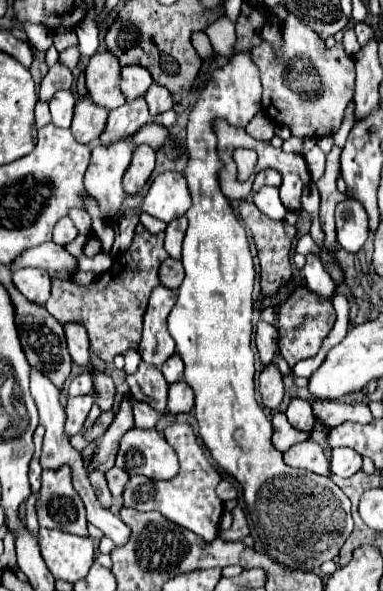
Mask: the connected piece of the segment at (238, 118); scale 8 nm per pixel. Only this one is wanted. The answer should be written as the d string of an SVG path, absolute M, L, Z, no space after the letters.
M239 52L235 54L229 64L225 64L223 68L215 70L213 76L211 76L211 82L205 86L205 90L201 92L199 100L195 102L191 114L189 114L189 124L187 124L187 154L189 154L189 162L187 162L187 168L185 168L185 178L187 178L187 186L189 186L189 192L191 192L191 198L193 198L193 204L191 208L187 210L187 220L189 220L189 228L185 233L185 242L183 242L183 268L185 268L185 280L183 284L179 286L177 290L177 302L167 318L167 324L169 324L169 334L171 338L175 340L177 344L177 354L181 356L181 360L185 362L185 382L193 388L195 392L195 418L199 422L199 434L205 442L205 446L211 450L211 456L215 458L215 462L227 472L231 474L241 486L243 486L243 498L245 498L245 504L247 504L247 510L249 510L249 518L259 536L259 544L261 548L265 550L267 556L271 556L275 562L287 566L287 568L297 568L297 570L315 570L319 568L323 562L327 560L333 560L341 546L345 544L345 540L349 538L349 534L353 532L353 518L351 518L351 502L349 498L343 494L343 490L333 484L329 478L325 476L319 476L319 474L313 474L313 472L307 472L307 470L297 470L297 468L291 468L283 462L283 454L279 450L275 450L275 446L271 444L271 434L273 434L273 428L271 428L271 422L269 418L263 414L263 410L259 408L257 400L255 400L255 382L253 382L253 374L255 374L255 366L253 366L253 350L251 350L251 312L253 312L253 300L251 300L251 292L253 292L253 278L255 278L255 268L253 268L253 258L251 258L251 252L249 252L249 244L247 244L247 234L245 234L245 228L241 226L241 222L237 220L237 216L233 214L233 208L229 204L229 200L223 196L223 192L219 190L219 182L217 182L217 174L221 170L221 160L217 156L217 138L215 138L215 132L211 128L213 120L215 118L225 118L229 124L233 126L247 126L247 122L261 110L261 80L259 80L259 68L255 68L255 62L251 60L251 52Z

